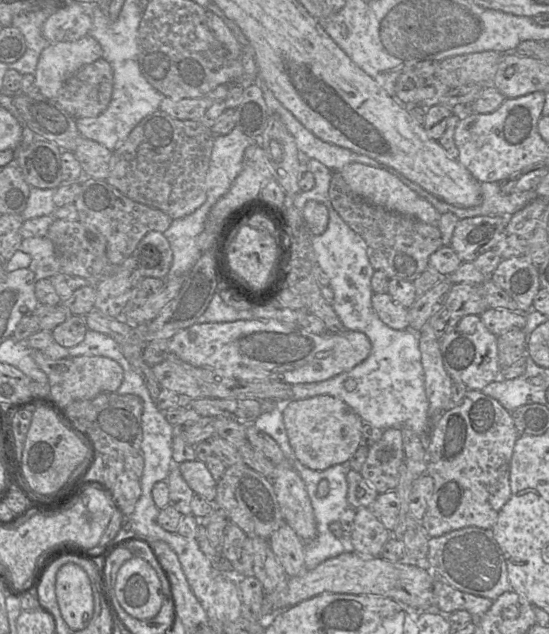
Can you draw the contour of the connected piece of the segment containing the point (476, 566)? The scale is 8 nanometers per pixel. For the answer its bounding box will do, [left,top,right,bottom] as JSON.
[426,526,512,601]

